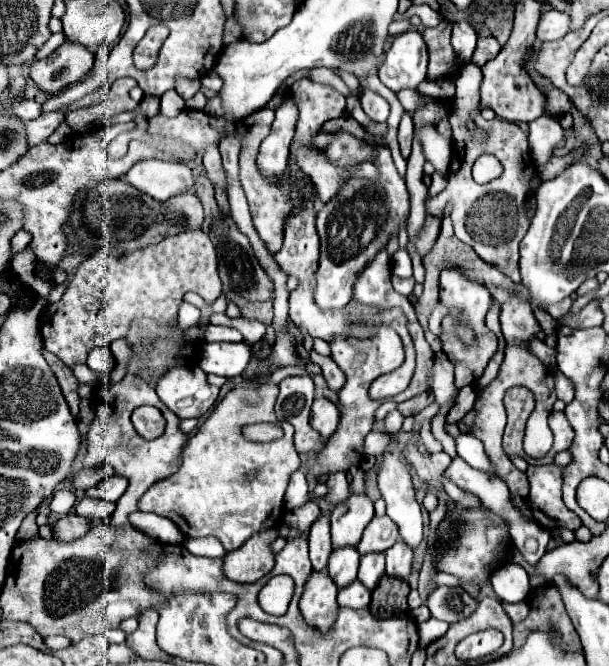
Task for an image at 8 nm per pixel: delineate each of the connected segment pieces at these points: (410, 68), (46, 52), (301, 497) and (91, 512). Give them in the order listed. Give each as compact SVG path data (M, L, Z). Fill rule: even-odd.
M416 28L406 30L396 36L390 50L386 52L386 60L380 66L380 80L392 92L400 92L404 88L418 88L418 84L426 78L428 70L428 48L422 38L422 32Z
M63 32L52 34L48 42L37 52L33 62L48 57L56 48L62 45L65 40Z
M296 470L290 476L284 502L286 502L288 510L294 510L294 508L298 508L298 506L308 502L308 482L306 482L306 476L304 476L302 470Z
M84 496L84 498L76 504L76 514L92 520L94 524L98 524L98 522L102 522L102 520L108 520L108 518L114 514L114 508L116 508L116 506L110 504L110 502L106 502L106 500Z

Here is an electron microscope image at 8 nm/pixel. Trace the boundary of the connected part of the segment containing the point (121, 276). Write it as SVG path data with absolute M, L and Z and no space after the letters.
M202 230L166 236L158 244L150 244L146 248L130 252L128 256L112 256L110 250L104 248L78 266L78 272L74 280L68 284L58 306L52 304L46 308L44 320L40 324L44 348L56 354L66 366L78 362L84 364L88 350L92 350L94 346L110 346L110 342L124 338L130 320L134 318L150 316L154 320L174 320L178 316L178 306L182 302L182 296L190 290L198 292L208 302L208 306L212 306L216 298L222 294L220 278L216 272L216 250L208 234L204 234Z

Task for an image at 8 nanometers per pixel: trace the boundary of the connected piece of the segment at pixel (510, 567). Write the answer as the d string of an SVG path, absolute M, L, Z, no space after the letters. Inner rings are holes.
M506 564L492 574L494 592L502 602L522 602L528 596L528 572L518 564Z

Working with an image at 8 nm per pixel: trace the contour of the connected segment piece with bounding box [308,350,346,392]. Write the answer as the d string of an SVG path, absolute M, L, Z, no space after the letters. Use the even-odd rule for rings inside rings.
M308 352L308 356L310 356L310 360L314 362L314 364L318 364L320 368L322 368L322 376L326 378L326 382L328 382L328 386L334 390L334 392L338 392L340 388L342 388L342 384L344 384L344 374L342 374L342 370L336 366L336 362L330 358L330 356L322 356L322 354L318 354L318 352Z

